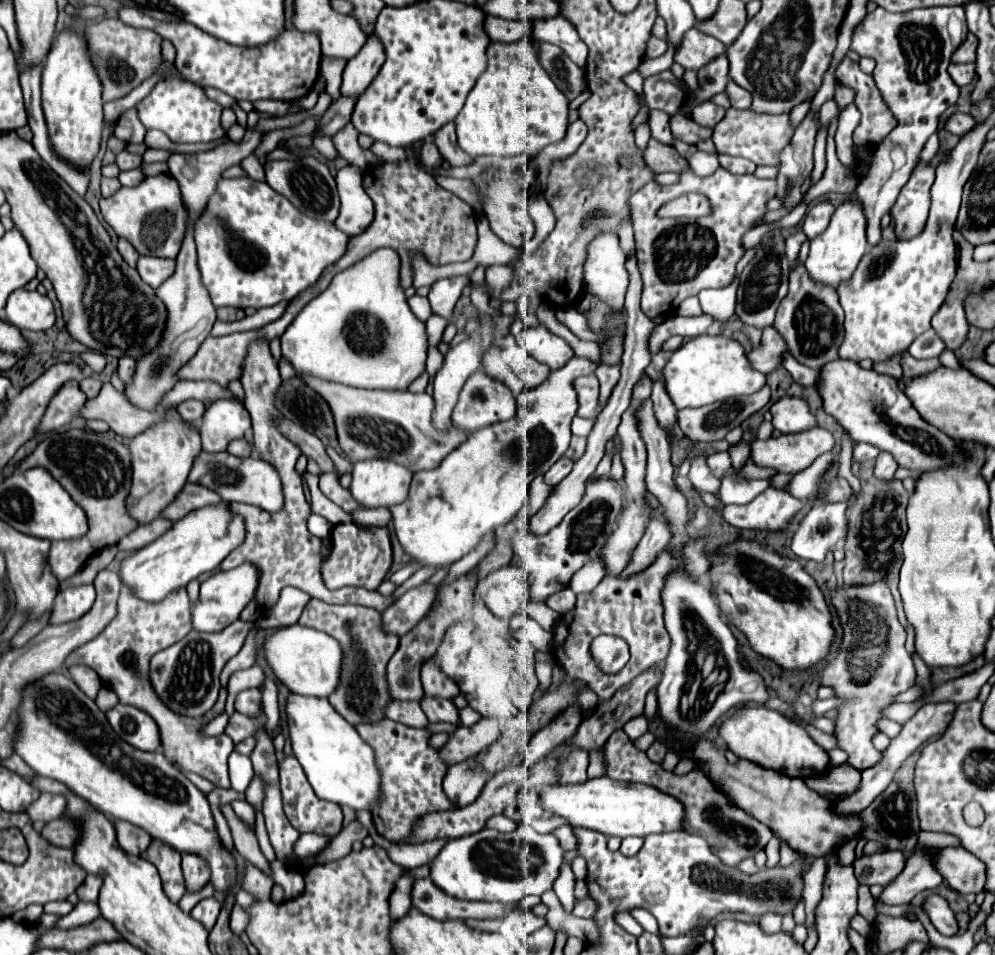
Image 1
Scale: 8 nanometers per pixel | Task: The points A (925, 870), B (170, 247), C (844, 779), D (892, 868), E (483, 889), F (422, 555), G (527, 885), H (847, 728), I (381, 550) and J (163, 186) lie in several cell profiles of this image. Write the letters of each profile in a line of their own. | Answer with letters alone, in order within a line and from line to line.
A
B J
C
D
E G
F
H
I

